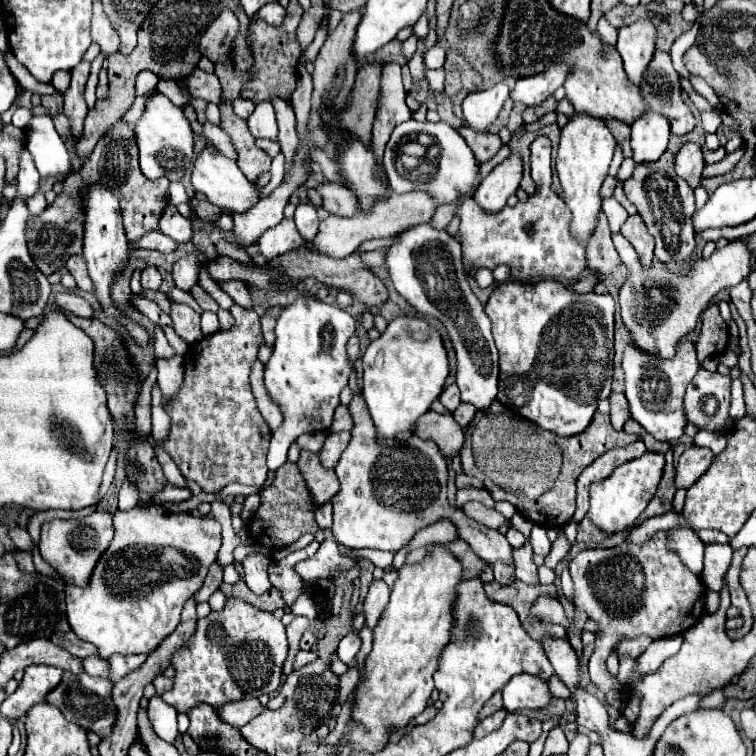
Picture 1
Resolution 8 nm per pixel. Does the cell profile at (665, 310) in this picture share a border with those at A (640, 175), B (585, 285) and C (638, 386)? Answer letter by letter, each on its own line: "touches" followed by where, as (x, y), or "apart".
A: touches (659, 261)
B: apart
C: touches (654, 352)

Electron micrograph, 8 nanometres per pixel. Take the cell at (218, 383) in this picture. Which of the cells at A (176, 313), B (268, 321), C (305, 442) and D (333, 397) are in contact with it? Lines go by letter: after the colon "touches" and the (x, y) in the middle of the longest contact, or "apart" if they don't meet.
A: touches (197, 341)
B: touches (261, 329)
C: apart
D: touches (267, 452)

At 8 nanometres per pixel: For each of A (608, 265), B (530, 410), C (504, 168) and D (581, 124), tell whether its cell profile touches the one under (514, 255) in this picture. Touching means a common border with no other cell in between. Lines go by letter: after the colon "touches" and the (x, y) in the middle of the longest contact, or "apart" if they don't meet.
A: touches (585, 257)
B: touches (540, 279)
C: touches (485, 211)
D: touches (570, 222)

